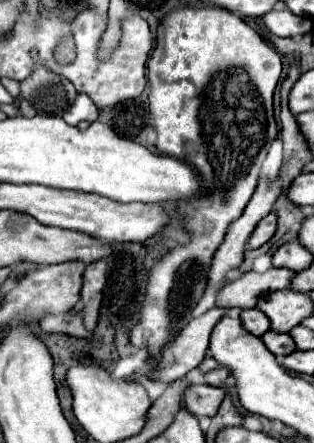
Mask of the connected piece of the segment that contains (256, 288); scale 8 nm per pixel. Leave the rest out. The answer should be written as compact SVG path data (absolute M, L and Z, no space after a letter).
M268 269L266 273L244 273L240 279L224 285L218 291L216 307L224 309L254 309L258 299L272 291L290 289L292 277L296 273L290 269Z

